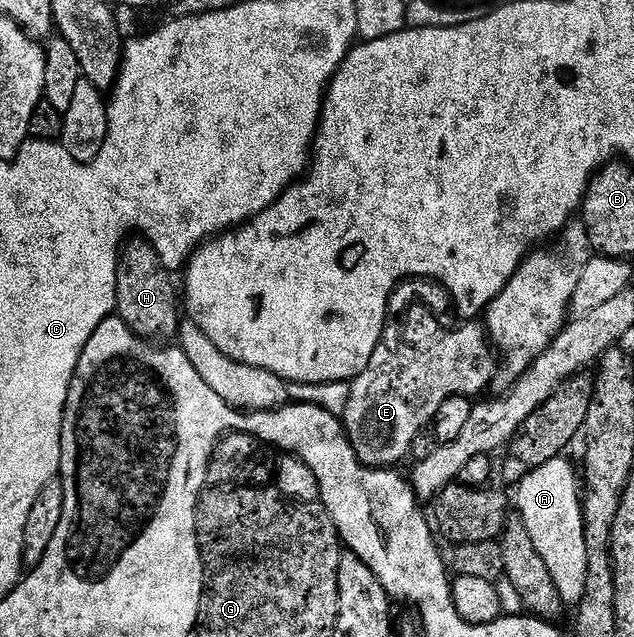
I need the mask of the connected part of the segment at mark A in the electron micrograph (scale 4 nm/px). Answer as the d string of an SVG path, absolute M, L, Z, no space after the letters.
M567 457L554 459L549 461L549 465L541 465L541 469L533 469L533 473L520 481L514 491L519 502L517 513L525 521L525 529L529 529L529 537L533 537L537 553L541 553L545 566L549 568L553 585L557 585L557 593L561 593L561 601L565 605L579 604L585 597L585 573L589 569L589 561L585 549L581 479L577 467Z

